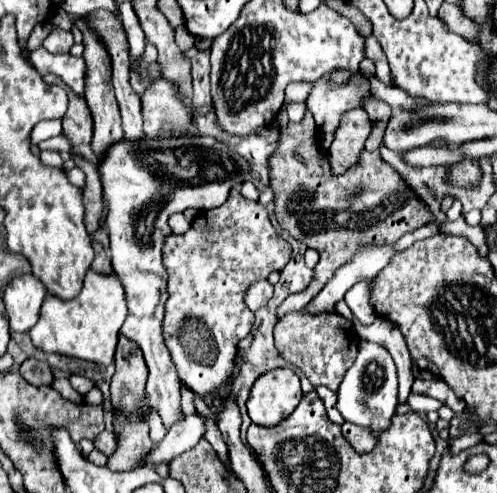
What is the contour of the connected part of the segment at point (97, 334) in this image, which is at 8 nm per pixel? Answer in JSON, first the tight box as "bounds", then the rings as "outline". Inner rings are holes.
{"bounds":[30,270,126,366],"outline":[[[90,270],[84,278],[82,292],[74,300],[64,302],[56,296],[46,296],[40,310],[40,320],[30,330],[30,338],[32,344],[46,354],[62,354],[108,366],[114,362],[118,330],[124,318],[126,318],[126,298],[120,280],[114,274],[104,276]]]}

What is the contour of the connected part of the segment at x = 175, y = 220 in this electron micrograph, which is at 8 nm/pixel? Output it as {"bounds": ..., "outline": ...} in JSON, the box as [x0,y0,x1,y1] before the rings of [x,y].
{"bounds":[168,213,191,235],"outline":[[[175,213],[170,216],[168,224],[172,229],[172,232],[176,235],[184,234],[191,226],[191,222],[186,220],[183,213]]]}

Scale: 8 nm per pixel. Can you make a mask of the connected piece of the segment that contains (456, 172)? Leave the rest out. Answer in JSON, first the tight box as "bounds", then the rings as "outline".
{"bounds":[452,160,480,186],"outline":[[[462,160],[458,164],[452,166],[452,180],[458,186],[468,186],[468,184],[476,184],[480,176],[480,170],[476,166],[476,162],[472,160]]]}

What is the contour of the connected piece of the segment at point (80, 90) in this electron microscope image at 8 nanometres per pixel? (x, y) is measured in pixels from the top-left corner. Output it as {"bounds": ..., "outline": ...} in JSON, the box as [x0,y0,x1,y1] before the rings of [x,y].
{"bounds":[30,48,86,96],"outline":[[[44,48],[30,52],[30,62],[38,72],[52,72],[72,88],[76,96],[84,96],[86,90],[86,62],[72,54],[50,54]]]}

